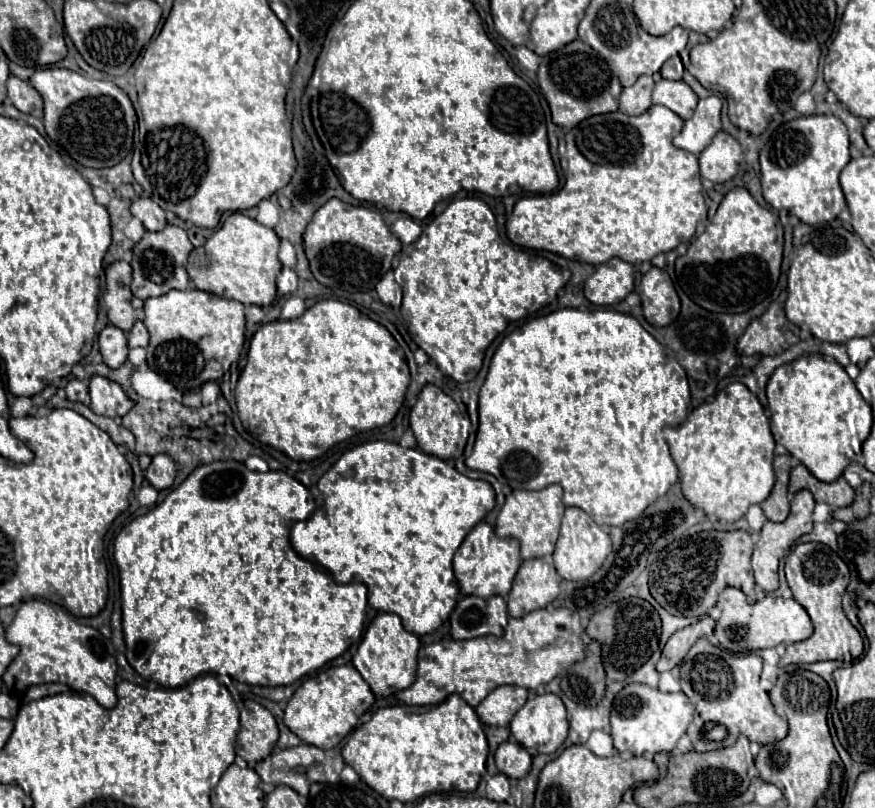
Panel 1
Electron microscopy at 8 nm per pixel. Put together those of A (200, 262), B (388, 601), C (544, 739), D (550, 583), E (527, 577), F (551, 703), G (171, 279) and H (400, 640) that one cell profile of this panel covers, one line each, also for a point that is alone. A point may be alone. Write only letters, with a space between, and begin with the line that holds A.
A
B
C F
D E
G
H

